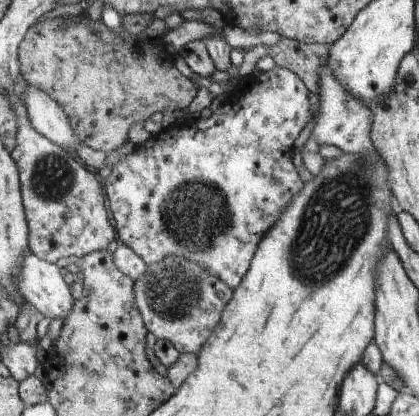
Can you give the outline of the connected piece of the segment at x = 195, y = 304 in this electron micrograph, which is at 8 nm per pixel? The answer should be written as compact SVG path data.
M173 254L163 262L148 266L148 272L137 281L136 304L144 316L148 331L158 340L171 342L182 354L200 354L209 341L222 315L232 301L235 290L210 270L205 263Z

